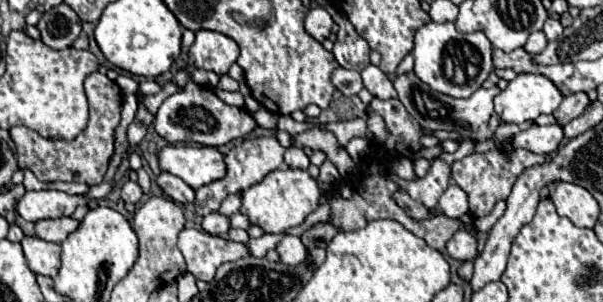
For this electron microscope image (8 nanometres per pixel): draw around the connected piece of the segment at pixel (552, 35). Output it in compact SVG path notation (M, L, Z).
M549 17L549 19L545 21L543 31L545 31L545 35L547 35L549 41L555 41L555 39L563 33L563 25L559 23L559 19L551 19L551 17Z

